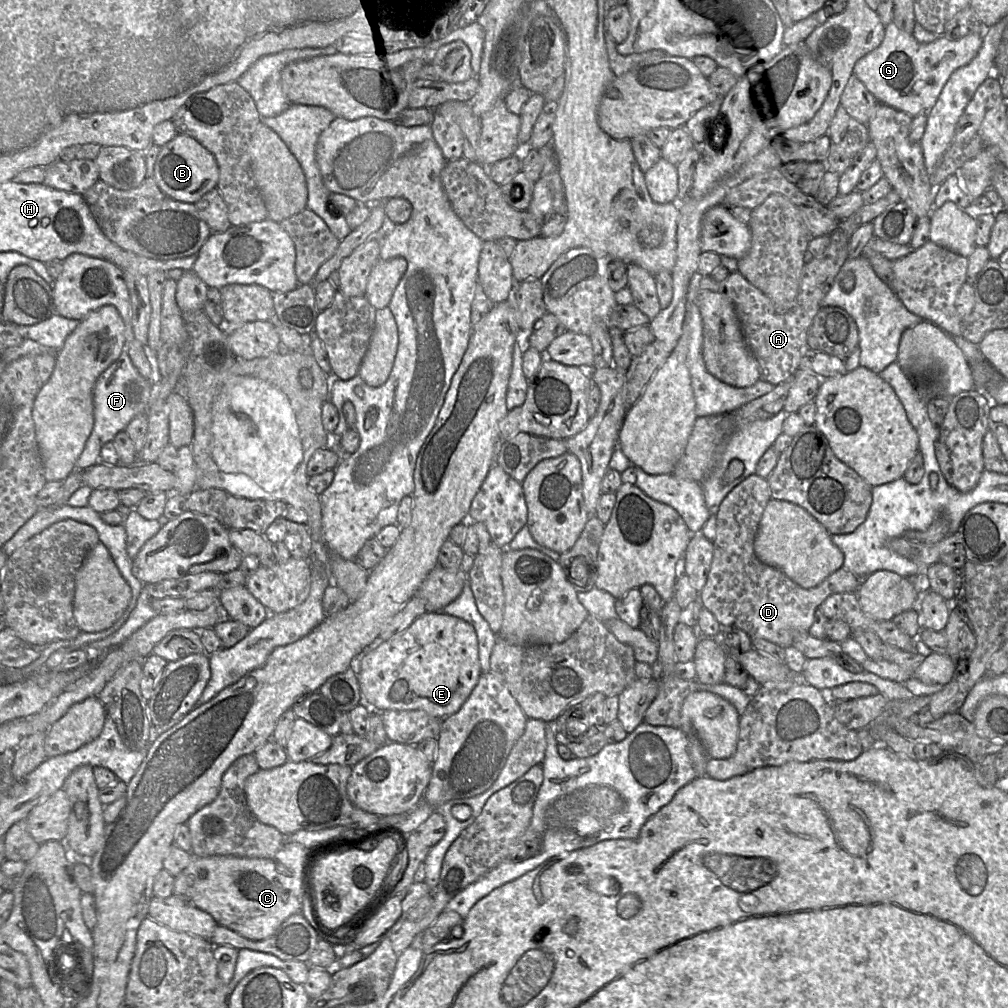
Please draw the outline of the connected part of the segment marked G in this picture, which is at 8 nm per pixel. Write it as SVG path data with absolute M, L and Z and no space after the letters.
M891 22L885 26L885 34L881 44L855 63L853 74L864 83L878 102L915 117L931 110L950 75L956 69L970 63L979 52L982 43L982 34L968 34L958 39L941 34L931 43L919 43L912 34L900 30L894 22Z

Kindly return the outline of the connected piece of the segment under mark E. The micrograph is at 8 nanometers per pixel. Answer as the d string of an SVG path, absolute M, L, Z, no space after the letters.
M441 611L425 612L405 631L384 641L365 656L357 678L361 695L367 699L374 711L423 710L433 717L444 719L460 710L481 674L478 639L474 627L459 617Z

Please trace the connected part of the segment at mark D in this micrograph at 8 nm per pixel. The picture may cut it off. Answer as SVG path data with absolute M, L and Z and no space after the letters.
M755 474L736 485L721 502L716 517L716 535L713 544L713 558L706 583L698 593L702 607L713 614L721 626L731 626L744 631L750 638L762 638L782 649L792 646L797 632L808 632L819 605L830 595L854 593L860 579L840 568L816 586L803 589L788 579L782 572L762 564L753 551L753 538L762 512L770 500L770 489L766 479Z

